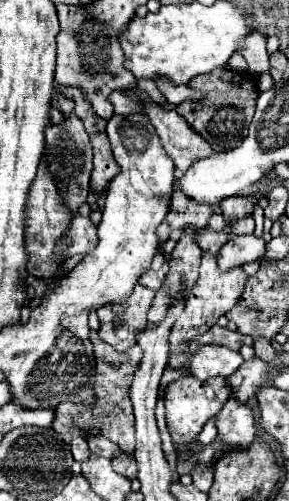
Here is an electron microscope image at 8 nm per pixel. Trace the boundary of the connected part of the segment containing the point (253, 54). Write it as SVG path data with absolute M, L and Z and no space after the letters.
M251 33L249 37L245 37L245 41L241 41L239 49L237 49L249 63L249 71L253 73L265 73L269 71L269 55L265 49L265 37L261 33Z

